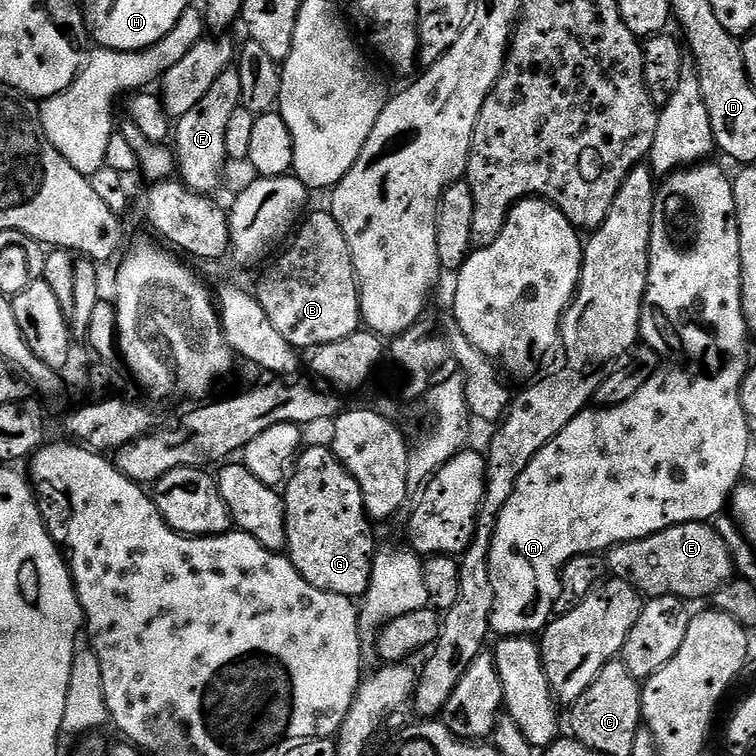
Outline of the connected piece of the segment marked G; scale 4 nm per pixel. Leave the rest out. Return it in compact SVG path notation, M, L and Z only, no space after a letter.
M305 447L296 458L296 467L282 488L284 517L286 518L286 555L292 565L318 590L349 598L363 597L372 581L372 557L378 544L372 541L372 528L368 511L364 508L362 490L358 482L344 469L331 447Z

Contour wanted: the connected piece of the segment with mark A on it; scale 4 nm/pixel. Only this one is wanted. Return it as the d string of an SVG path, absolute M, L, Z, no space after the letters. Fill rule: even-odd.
M701 162L693 167L673 172L667 178L659 181L654 198L654 214L650 226L650 246L648 247L648 281L644 295L644 309L640 319L640 335L643 343L652 347L654 355L660 359L660 365L652 372L648 381L637 387L635 394L629 400L614 404L611 407L601 407L596 412L585 410L575 416L554 437L549 444L526 466L526 470L518 478L506 506L502 506L502 514L496 523L490 546L490 578L492 579L492 613L490 622L492 632L497 637L526 636L543 633L553 619L552 607L556 601L556 593L560 590L560 571L564 566L579 556L607 553L608 549L631 540L641 540L647 536L658 534L670 526L679 524L694 524L697 522L712 522L725 511L732 492L741 483L744 467L748 464L748 419L740 401L740 385L745 374L743 360L744 347L748 344L750 333L746 326L746 318L742 314L742 290L740 289L740 243L738 242L738 222L734 206L734 190L729 173L724 173L713 162ZM692 364L696 372L687 372L684 367Z

